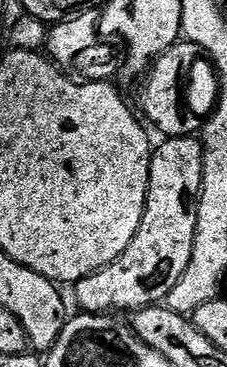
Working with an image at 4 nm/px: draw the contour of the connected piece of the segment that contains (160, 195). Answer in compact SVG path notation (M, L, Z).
M196 136L167 137L160 143L162 145L158 144L153 151L147 203L143 219L139 223L139 231L135 231L135 239L129 244L127 251L119 255L119 259L115 259L92 277L84 277L76 282L77 301L86 313L109 315L117 311L113 309L136 311L146 309L148 305L162 304L165 296L179 283L179 279L183 279L183 271L187 271L191 263L197 230L197 203L201 199L205 174L205 146Z

